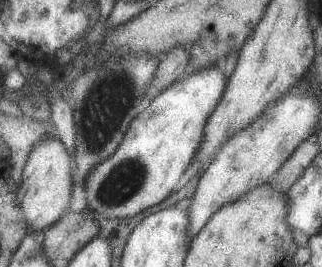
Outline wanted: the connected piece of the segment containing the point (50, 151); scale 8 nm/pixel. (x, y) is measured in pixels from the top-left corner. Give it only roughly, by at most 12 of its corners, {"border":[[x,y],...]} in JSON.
{"border":[[48,136],[17,192],[29,232],[72,213],[70,151]]}

